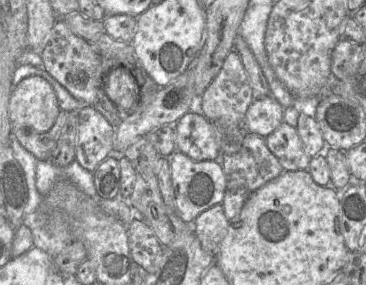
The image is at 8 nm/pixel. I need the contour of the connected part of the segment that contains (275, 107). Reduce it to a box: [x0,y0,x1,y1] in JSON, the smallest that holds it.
[244,94,284,138]

